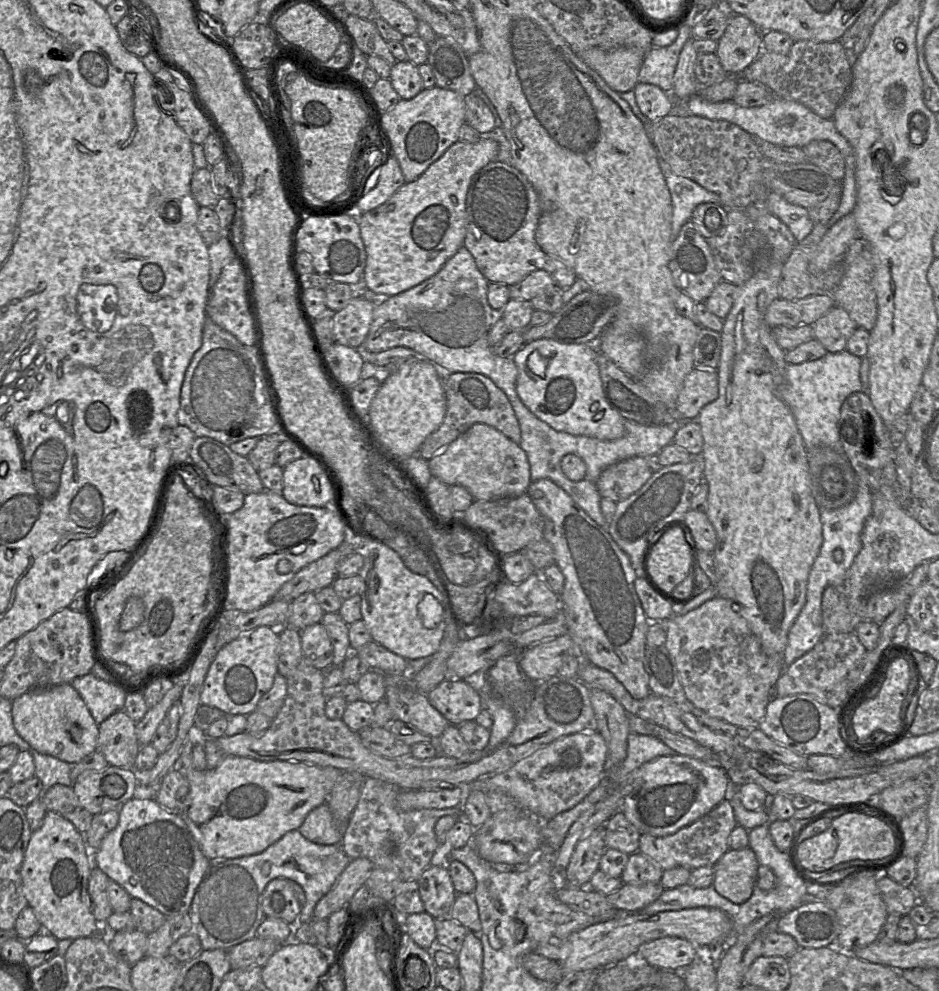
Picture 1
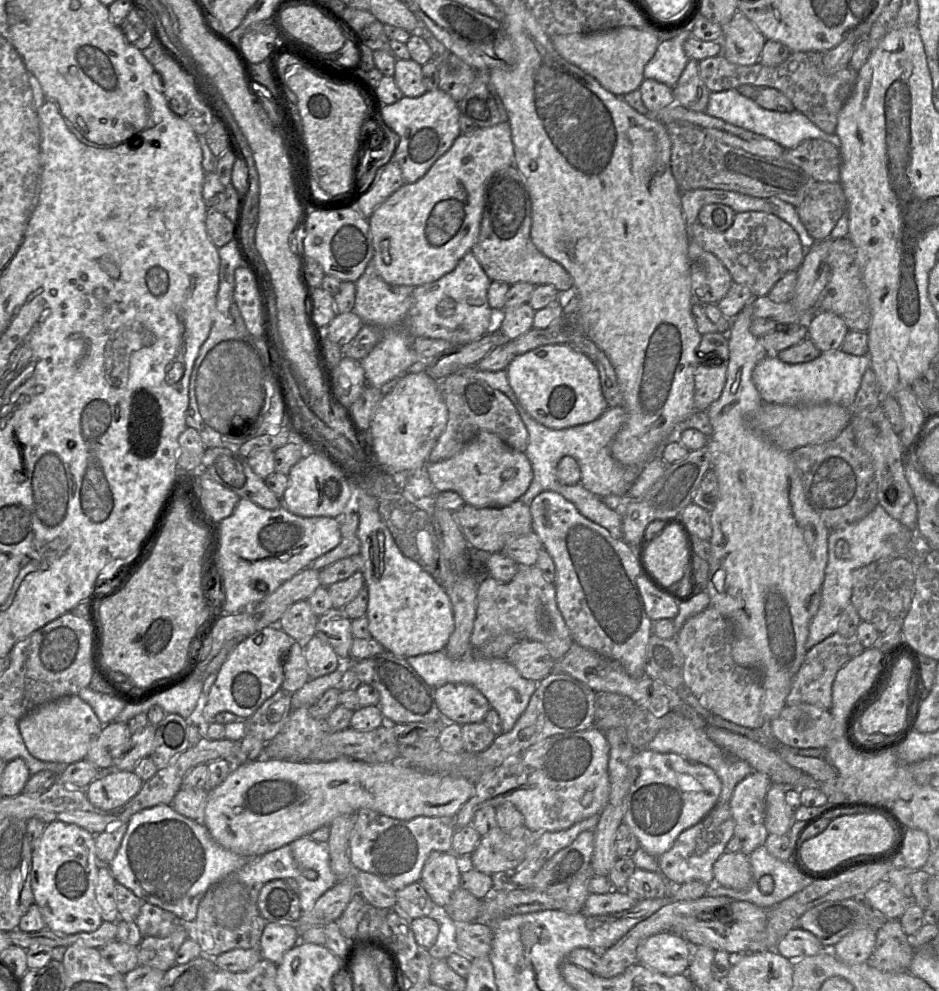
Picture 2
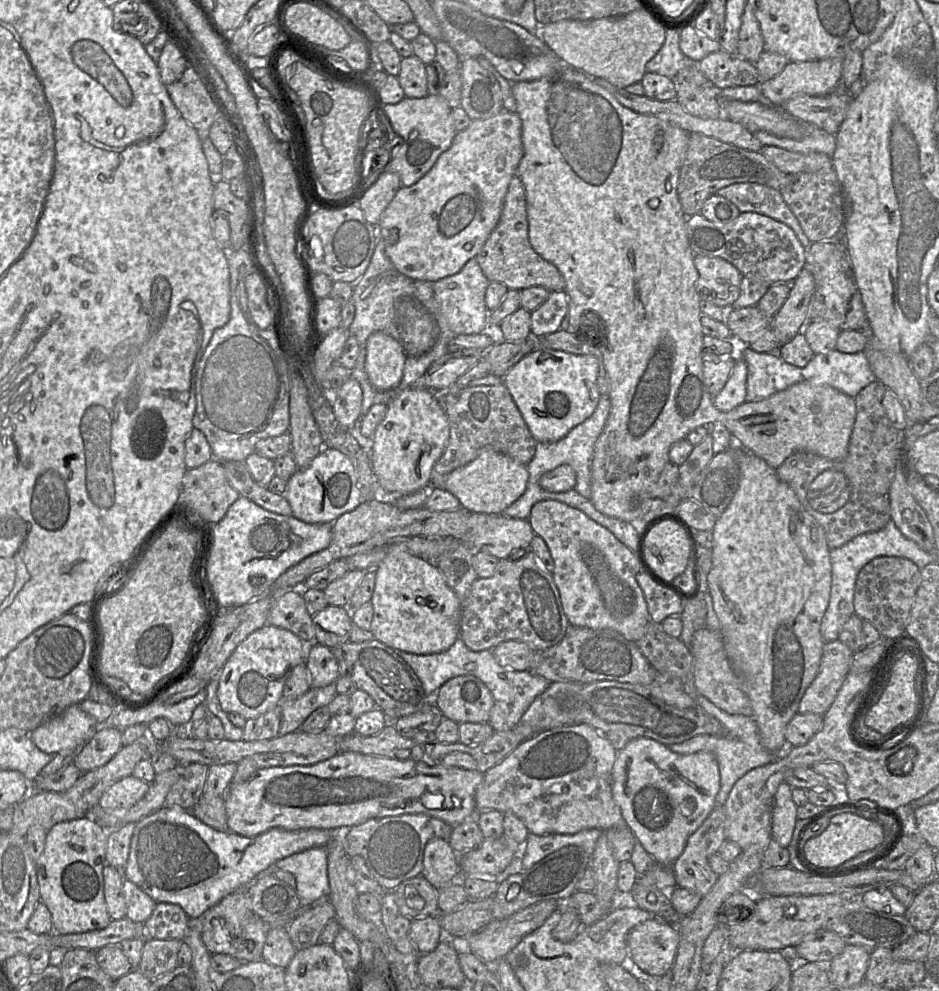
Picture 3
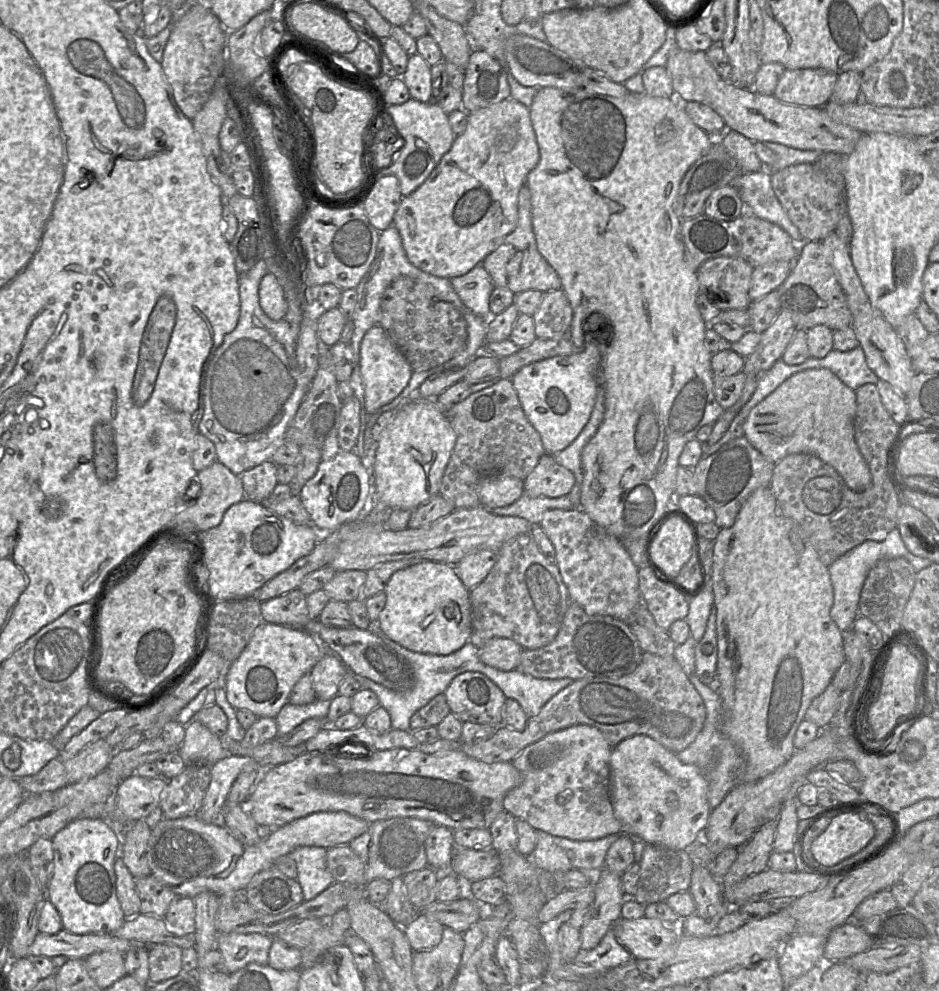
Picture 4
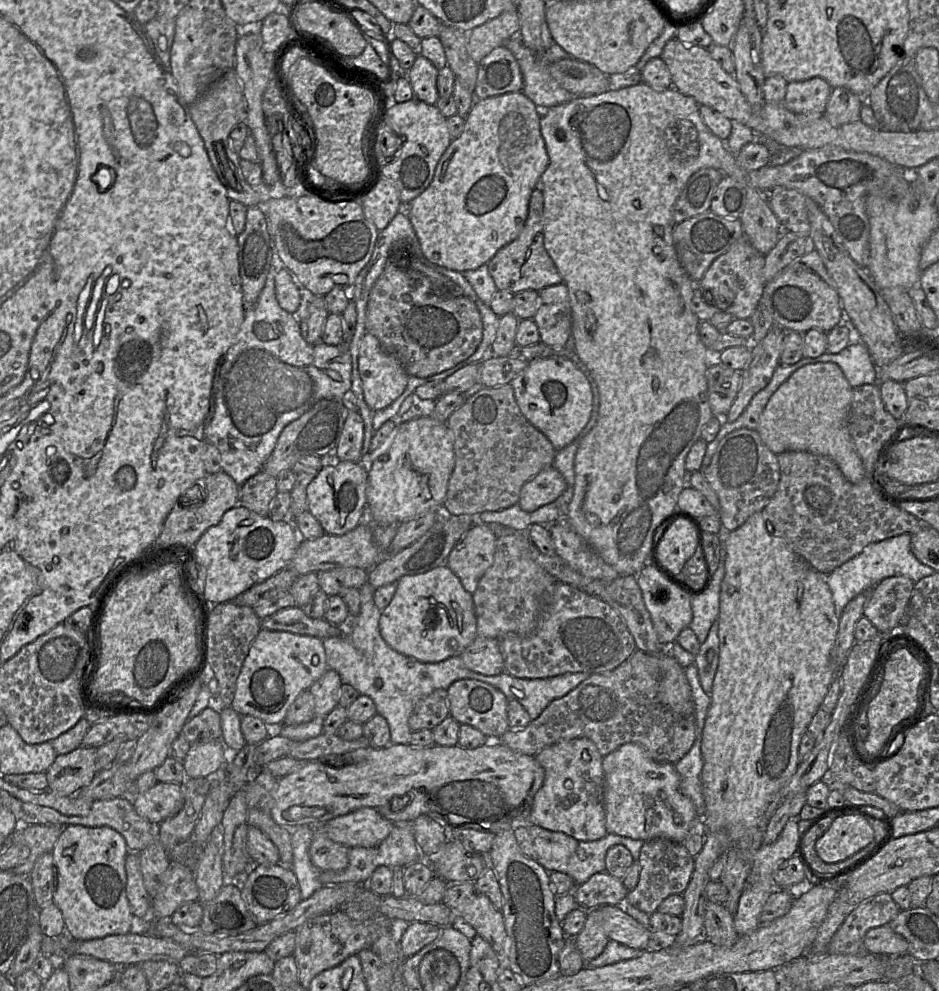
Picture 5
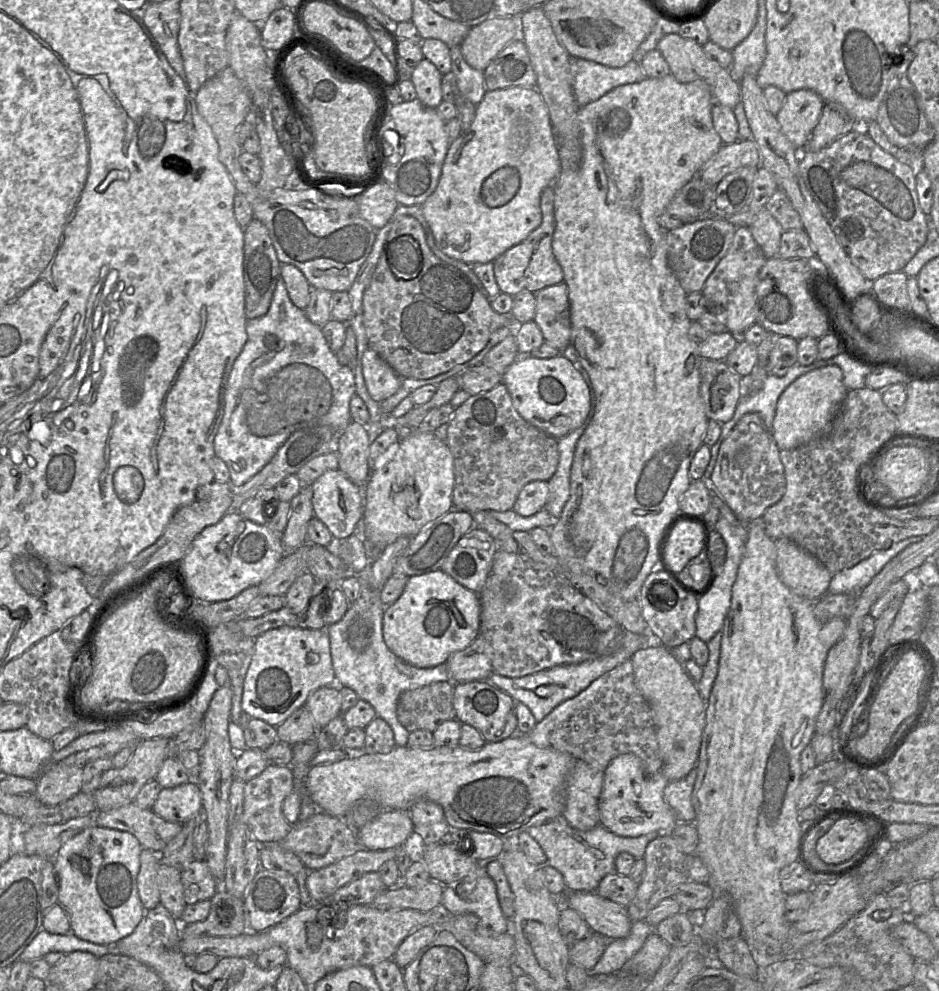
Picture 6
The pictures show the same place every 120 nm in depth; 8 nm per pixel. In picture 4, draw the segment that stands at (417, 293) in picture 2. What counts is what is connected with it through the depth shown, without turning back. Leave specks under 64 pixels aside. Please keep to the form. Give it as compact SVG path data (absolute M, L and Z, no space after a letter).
M477 264L465 275L452 278L450 281L468 309L480 318L491 318L489 300L495 286L482 264Z

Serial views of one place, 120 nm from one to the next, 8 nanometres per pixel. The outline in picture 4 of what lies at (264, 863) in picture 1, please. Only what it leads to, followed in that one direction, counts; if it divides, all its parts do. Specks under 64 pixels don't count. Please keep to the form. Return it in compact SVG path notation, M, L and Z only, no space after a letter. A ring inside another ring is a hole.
M303 846L290 854L296 864L297 881L302 889L303 902L314 899L335 882L327 868L327 849ZM251 933L218 934L216 948L224 959L225 973L234 973L248 964L267 965L273 938Z

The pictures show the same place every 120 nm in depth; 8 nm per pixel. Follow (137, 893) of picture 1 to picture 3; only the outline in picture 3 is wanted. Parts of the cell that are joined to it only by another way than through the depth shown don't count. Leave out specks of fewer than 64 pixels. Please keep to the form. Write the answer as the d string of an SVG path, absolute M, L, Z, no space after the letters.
M162 807L135 823L124 877L137 885L156 903L176 904L185 911L189 919L196 919L227 895L249 886L261 872L278 860L310 848L326 847L332 840L333 833L335 832L316 828L302 830L272 828L255 837L245 837L231 831L216 830L200 821L191 810Z

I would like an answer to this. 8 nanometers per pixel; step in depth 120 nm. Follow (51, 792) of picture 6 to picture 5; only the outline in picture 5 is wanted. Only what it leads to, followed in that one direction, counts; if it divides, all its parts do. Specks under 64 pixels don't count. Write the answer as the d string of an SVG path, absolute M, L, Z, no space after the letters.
M84 747L64 755L57 755L46 771L48 790L63 796L74 796L88 786L97 774L96 748Z

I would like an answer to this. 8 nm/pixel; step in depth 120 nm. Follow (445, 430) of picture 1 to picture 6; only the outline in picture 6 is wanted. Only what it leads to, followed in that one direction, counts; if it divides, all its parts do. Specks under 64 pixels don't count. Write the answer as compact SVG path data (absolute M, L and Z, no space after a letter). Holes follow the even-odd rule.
M502 382L489 391L471 395L456 408L448 422L446 442L454 458L453 509L470 513L513 509L521 489L532 481L549 481L559 463L558 439L530 424L517 412ZM496 428L504 429L500 440L492 440L492 432Z

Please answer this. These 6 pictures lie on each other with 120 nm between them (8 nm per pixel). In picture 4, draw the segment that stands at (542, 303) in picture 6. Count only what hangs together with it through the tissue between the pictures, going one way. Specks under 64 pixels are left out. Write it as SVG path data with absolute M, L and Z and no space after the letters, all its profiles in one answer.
M562 289L543 293L537 311L532 315L537 338L560 339L569 330L572 308Z

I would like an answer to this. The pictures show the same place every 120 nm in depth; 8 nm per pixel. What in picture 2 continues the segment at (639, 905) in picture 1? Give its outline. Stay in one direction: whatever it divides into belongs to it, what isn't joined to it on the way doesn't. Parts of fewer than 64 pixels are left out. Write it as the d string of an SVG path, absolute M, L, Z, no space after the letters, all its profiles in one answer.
M611 890L605 894L589 893L582 912L588 916L607 915L633 907L637 901L625 890Z

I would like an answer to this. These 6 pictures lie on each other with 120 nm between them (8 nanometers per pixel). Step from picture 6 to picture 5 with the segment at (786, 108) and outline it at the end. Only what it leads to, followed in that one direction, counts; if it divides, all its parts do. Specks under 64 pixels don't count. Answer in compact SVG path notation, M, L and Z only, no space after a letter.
M822 78L787 83L784 106L796 114L824 114L833 88Z

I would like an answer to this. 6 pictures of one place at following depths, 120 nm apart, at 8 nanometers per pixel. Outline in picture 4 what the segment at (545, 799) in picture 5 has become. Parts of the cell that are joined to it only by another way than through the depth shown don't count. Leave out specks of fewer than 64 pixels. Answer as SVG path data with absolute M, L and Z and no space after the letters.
M575 725L546 735L524 748L511 761L522 780L504 797L504 811L527 822L535 830L570 840L595 840L613 834L626 834L614 815L610 795L612 749L599 730L587 725Z

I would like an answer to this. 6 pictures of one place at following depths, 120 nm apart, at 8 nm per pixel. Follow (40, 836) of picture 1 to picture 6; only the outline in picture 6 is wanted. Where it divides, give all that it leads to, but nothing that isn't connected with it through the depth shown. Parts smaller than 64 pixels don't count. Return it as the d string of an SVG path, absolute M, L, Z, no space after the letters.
M99 826L84 829L61 846L53 859L60 879L58 904L69 915L71 933L85 941L113 946L136 929L146 913L137 889L142 849L139 840L129 832Z

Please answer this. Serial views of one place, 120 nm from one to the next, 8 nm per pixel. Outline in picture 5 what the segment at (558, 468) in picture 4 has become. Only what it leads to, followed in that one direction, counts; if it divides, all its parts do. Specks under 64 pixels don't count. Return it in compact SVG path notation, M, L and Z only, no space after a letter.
M550 465L522 486L518 505L526 512L533 512L556 501L566 487L563 475Z

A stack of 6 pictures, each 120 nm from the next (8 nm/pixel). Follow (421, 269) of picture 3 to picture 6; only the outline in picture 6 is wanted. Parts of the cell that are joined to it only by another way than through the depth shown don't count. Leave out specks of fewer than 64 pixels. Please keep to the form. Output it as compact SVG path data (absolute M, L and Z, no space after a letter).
M518 86L487 91L476 105L469 129L450 143L438 185L421 205L436 246L448 257L468 265L493 262L541 224L540 194L560 171L549 111L539 91Z

